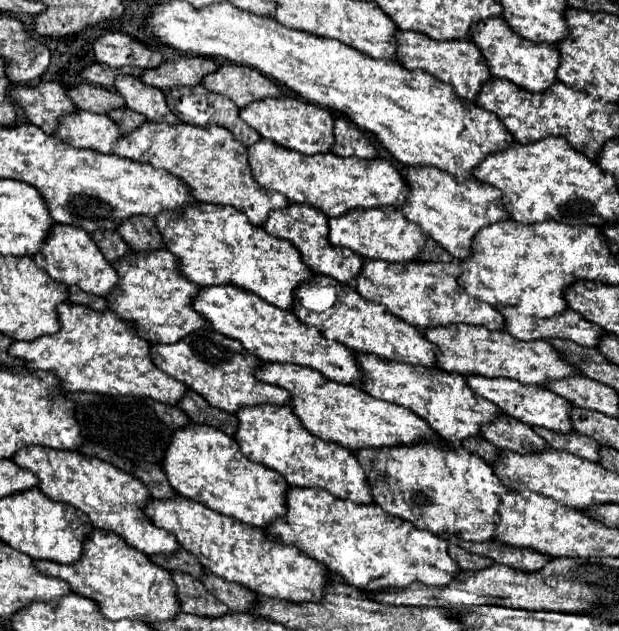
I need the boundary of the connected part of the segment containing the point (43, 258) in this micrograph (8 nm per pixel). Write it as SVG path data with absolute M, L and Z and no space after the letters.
M53 224L49 232L49 240L45 240L45 244L41 246L41 252L37 252L33 260L53 280L63 282L65 286L79 286L87 294L105 296L105 292L109 292L113 284L117 284L117 272L99 252L91 236L87 232L81 232L81 228L73 228L67 224Z

